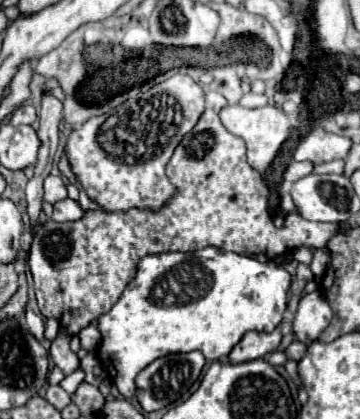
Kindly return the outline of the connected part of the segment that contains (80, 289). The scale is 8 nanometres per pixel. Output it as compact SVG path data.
M206 108L198 124L190 134L182 138L178 148L174 150L170 162L166 164L166 174L176 188L176 194L162 204L160 210L138 210L130 208L126 212L108 212L108 210L86 210L80 220L74 222L54 222L46 220L34 230L32 246L30 246L30 270L34 276L36 300L38 308L46 318L56 318L60 322L60 332L52 340L50 358L54 364L64 372L72 374L80 368L78 356L70 350L72 334L78 334L82 328L92 324L98 316L106 314L114 302L122 296L122 290L136 274L136 264L146 254L160 254L160 252L194 252L206 246L216 246L220 250L236 252L250 256L258 262L270 262L286 252L296 248L322 248L326 242L338 232L338 224L326 222L310 222L304 220L298 212L288 214L282 228L276 228L270 220L268 212L268 186L262 180L260 172L254 170L246 160L246 144L242 138L230 134L218 114L212 108Z

